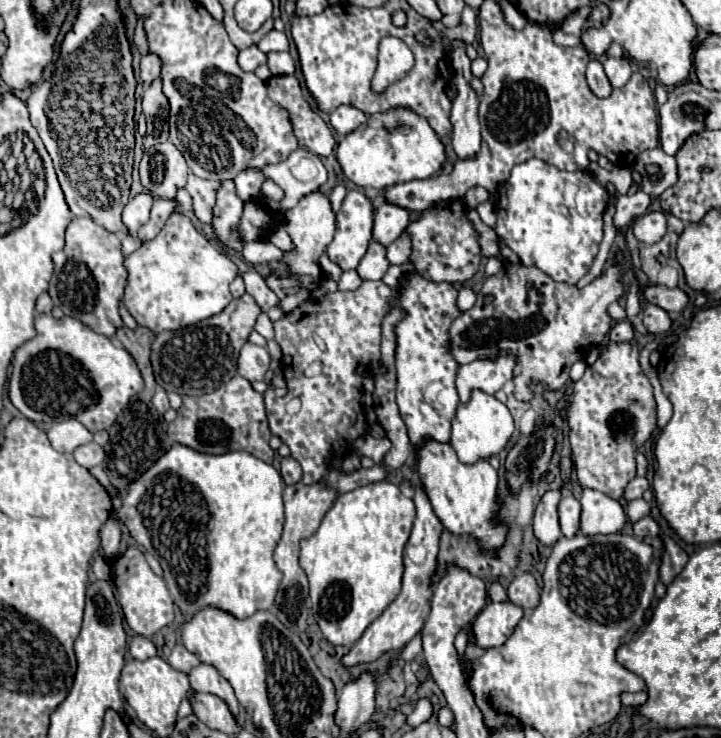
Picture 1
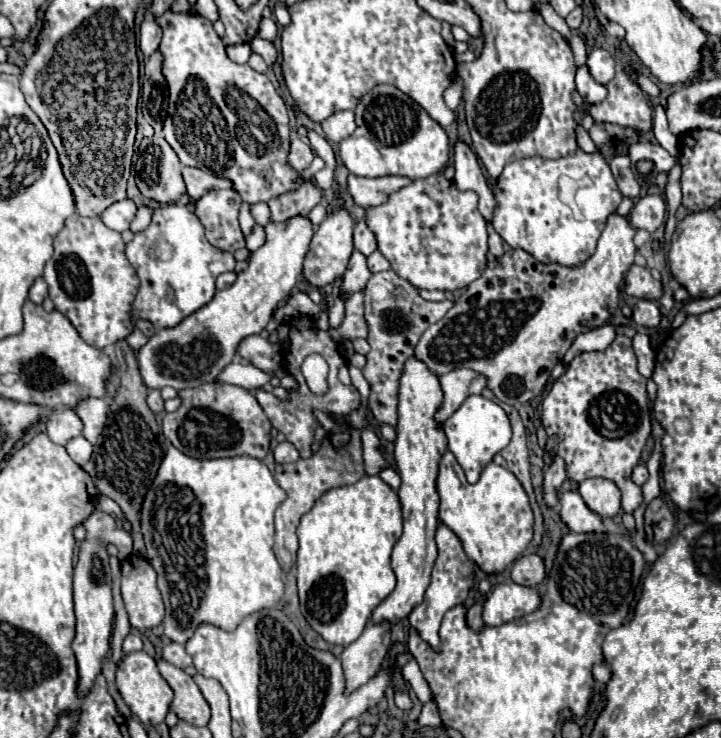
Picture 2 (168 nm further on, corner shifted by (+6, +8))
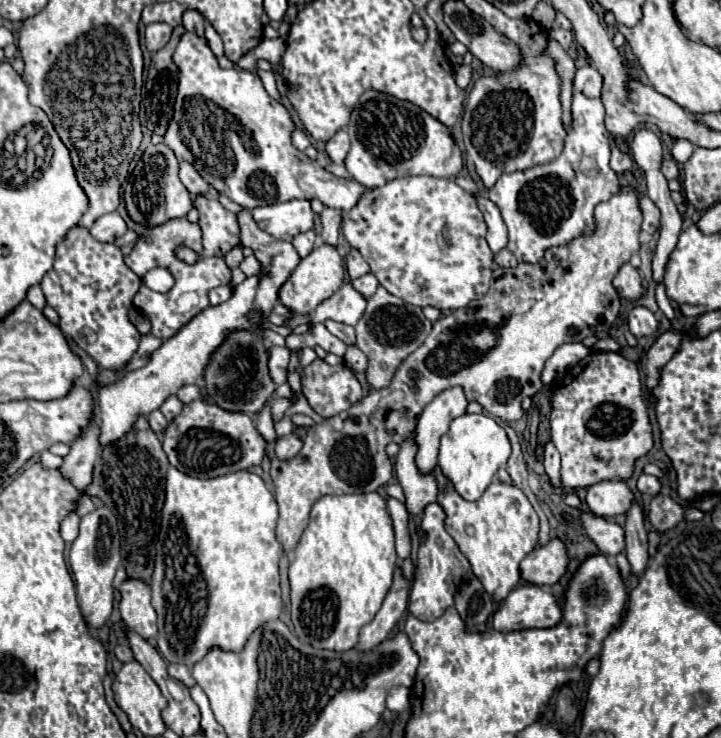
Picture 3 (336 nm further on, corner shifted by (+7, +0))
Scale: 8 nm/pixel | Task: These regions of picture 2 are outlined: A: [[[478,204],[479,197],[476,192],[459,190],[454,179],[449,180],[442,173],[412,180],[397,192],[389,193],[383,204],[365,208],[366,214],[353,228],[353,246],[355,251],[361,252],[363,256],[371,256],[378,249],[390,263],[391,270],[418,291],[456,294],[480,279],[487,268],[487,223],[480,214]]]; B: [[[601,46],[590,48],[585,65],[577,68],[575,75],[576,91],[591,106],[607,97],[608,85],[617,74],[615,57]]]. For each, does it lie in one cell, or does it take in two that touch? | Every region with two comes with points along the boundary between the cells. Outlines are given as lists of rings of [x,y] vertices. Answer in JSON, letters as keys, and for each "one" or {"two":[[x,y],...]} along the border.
{"A":{"two":[[363,218],[366,227],[375,238],[377,248]]},"B":{"two":[[585,65],[588,73],[597,82],[607,86]]}}

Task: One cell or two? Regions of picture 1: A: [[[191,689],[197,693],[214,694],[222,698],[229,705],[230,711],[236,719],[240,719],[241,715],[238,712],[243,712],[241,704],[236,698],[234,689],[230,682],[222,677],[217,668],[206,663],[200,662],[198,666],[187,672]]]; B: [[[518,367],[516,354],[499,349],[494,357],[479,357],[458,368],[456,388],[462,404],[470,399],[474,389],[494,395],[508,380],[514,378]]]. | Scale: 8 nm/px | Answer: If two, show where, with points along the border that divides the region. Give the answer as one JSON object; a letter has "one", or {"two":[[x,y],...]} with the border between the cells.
{"A":"one","B":"one"}

